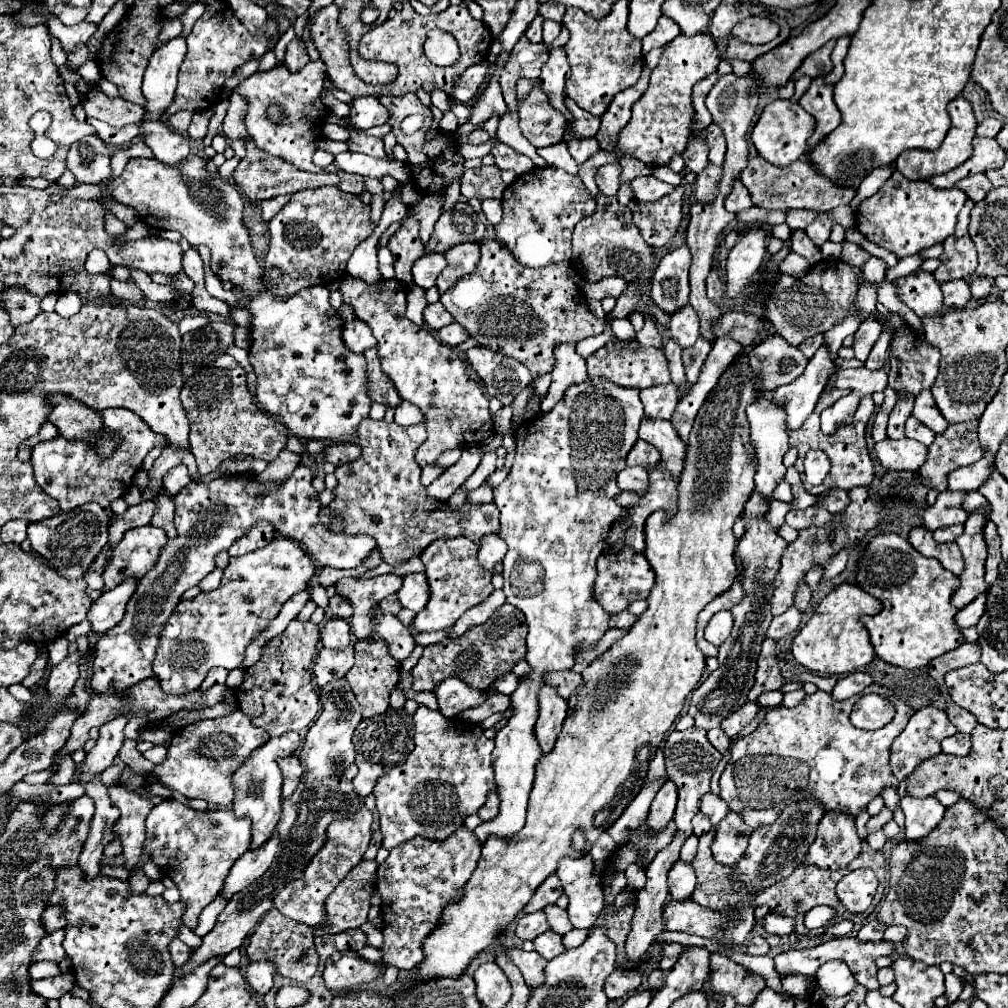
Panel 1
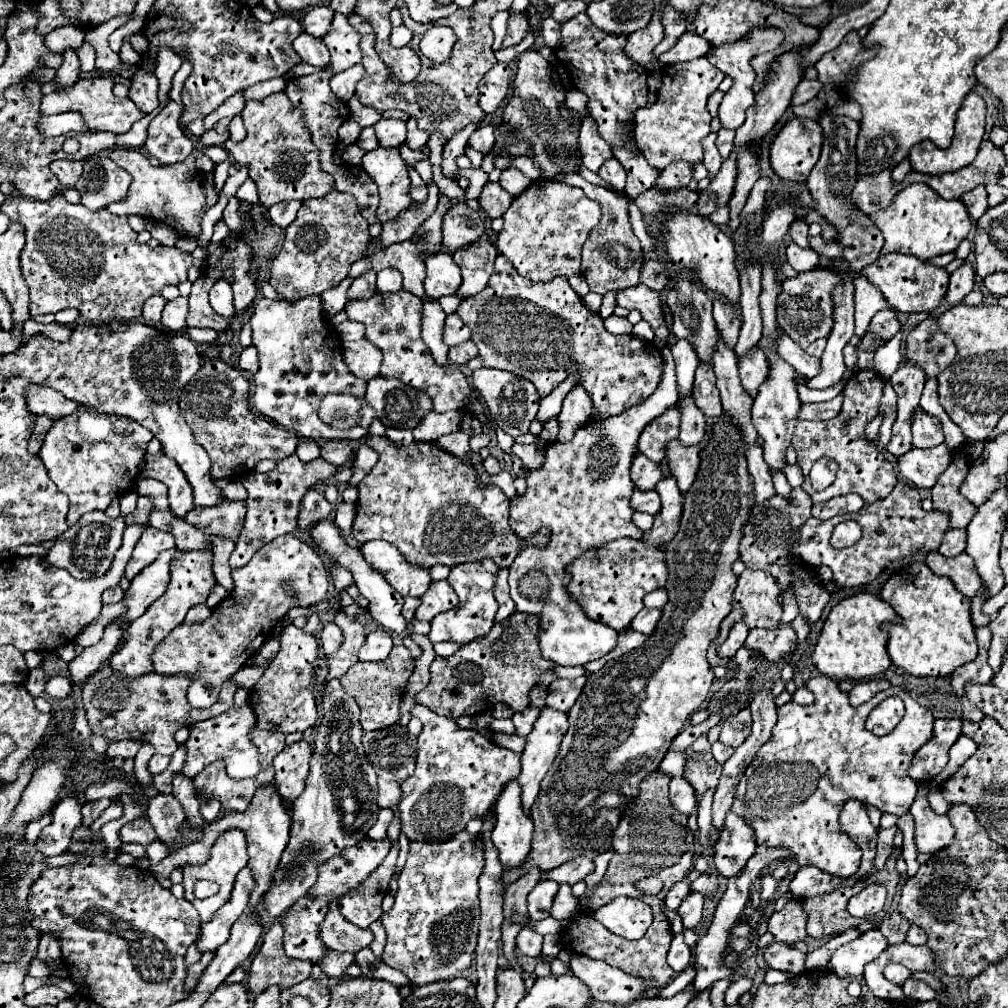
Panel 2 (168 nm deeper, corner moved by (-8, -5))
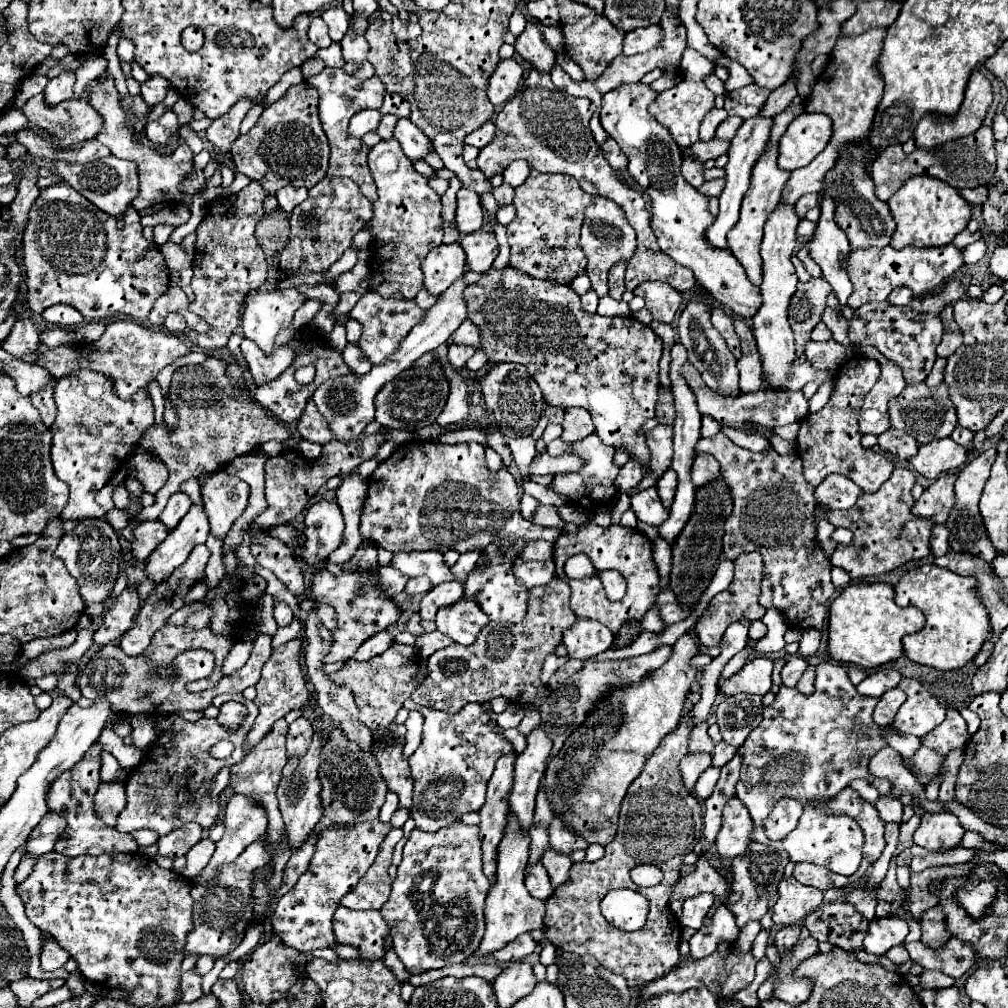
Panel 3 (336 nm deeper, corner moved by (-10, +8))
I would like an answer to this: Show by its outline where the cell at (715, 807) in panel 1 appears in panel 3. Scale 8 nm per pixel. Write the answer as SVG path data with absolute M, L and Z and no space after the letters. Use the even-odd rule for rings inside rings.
M710 766L704 774L700 774L700 778L698 778L696 786L694 786L696 798L704 802L704 800L712 794L712 790L714 790L718 778L720 778L720 768L714 768L714 766Z

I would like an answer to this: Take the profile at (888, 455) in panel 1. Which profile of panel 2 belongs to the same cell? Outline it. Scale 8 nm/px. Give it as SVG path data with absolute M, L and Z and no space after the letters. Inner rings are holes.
M944 443L934 449L910 449L906 455L898 457L898 471L904 481L910 481L920 489L930 489L938 475L946 471L950 459L952 453Z

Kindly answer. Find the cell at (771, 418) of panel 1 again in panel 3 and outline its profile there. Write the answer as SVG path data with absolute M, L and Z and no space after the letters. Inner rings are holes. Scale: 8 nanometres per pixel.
M776 206L776 210L770 214L766 228L764 228L764 240L762 240L762 260L764 260L764 282L760 284L762 290L762 308L752 318L754 322L754 336L758 342L758 350L764 364L764 378L768 384L772 384L772 390L784 386L790 366L794 362L794 338L792 328L788 322L788 302L792 294L796 292L796 272L790 262L794 250L796 250L796 226L800 218L794 210L794 206Z

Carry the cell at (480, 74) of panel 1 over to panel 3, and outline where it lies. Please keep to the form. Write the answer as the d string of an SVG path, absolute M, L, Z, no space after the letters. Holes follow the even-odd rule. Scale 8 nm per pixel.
M502 60L496 66L496 72L490 78L488 98L494 106L502 106L506 100L510 100L524 76L524 68L516 60Z

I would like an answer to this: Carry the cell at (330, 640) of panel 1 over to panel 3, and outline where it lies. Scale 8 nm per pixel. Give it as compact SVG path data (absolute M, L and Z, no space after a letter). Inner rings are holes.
M316 604L316 612L318 612L318 620L328 628L328 630L334 630L336 628L336 612L332 610L332 606L328 604Z

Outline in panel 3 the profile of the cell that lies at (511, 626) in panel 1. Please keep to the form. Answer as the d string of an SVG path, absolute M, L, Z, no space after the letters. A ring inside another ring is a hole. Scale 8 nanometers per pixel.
M552 578L546 586L530 588L526 616L528 622L514 626L508 622L488 622L474 644L450 644L432 654L426 664L428 674L414 690L412 700L424 708L456 714L468 702L484 704L498 696L520 706L530 704L538 696L548 696L548 688L540 680L544 658L554 654L564 630L576 622L576 614L570 608L570 586L560 578Z

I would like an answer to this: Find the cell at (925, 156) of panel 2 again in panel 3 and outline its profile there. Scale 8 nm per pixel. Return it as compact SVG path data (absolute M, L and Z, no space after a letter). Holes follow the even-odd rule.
M974 70L970 80L968 80L968 88L966 88L966 96L964 96L964 102L960 106L960 110L948 118L944 114L926 114L918 126L916 126L916 132L914 132L914 140L916 140L916 146L918 148L924 148L924 150L930 150L930 148L936 148L948 140L954 140L954 138L962 138L962 136L970 136L974 134L980 126L982 126L982 120L986 116L986 110L988 106L992 104L992 86L988 82L988 78Z

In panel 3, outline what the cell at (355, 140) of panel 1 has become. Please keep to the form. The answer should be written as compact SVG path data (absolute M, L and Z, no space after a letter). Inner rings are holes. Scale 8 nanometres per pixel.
M394 138L382 140L370 148L368 164L378 186L378 200L372 204L372 218L364 226L372 234L368 284L370 290L378 292L382 298L390 298L394 292L400 292L404 298L412 300L422 288L422 260L434 246L442 244L440 196L430 188L428 178L414 170L412 162L408 162L406 154Z

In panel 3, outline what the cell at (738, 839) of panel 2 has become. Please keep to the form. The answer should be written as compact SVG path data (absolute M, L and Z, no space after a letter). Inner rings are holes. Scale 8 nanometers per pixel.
M732 796L722 814L722 828L716 836L716 850L722 858L736 858L746 852L746 846L750 844L750 832L752 832L752 820L746 810L746 806Z

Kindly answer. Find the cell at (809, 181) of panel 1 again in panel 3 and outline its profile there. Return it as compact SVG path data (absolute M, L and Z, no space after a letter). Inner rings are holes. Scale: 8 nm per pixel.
M980 126L972 136L950 140L934 150L916 148L912 154L904 154L902 146L888 146L888 150L884 150L872 164L872 180L876 184L876 196L886 202L908 178L918 174L940 178L952 188L962 190L962 188L976 188L988 184L994 170L996 170L996 158L994 158L992 128Z

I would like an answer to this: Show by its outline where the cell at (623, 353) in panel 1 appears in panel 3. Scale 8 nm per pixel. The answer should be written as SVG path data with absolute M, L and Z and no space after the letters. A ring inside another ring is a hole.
M488 270L476 284L464 290L468 304L468 320L478 326L482 336L482 350L492 362L516 362L526 366L530 376L538 382L546 402L550 406L580 406L586 408L596 424L598 438L622 448L644 466L644 476L648 476L648 444L642 432L642 424L654 416L654 406L658 402L658 362L662 356L662 340L650 330L650 326L638 322L632 316L598 316L588 314L580 306L580 296L572 286L554 284L546 280L534 280L532 276L516 270Z

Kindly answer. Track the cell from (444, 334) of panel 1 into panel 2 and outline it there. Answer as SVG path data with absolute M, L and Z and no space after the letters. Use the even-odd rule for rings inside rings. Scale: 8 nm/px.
M466 341L466 343L460 343L458 347L452 347L450 353L448 353L448 361L454 363L454 365L464 365L468 363L472 357L478 355L478 349L474 347L472 341Z

